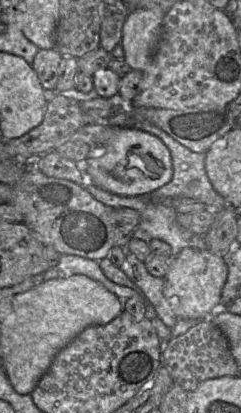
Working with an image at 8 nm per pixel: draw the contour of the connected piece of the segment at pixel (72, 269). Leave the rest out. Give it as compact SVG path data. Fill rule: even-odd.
M62 254L56 267L59 272L59 277L70 277L77 274L85 275L101 283L118 298L129 299L134 296L140 296L133 289L118 285L109 280L100 268L99 262L95 260L78 255Z

